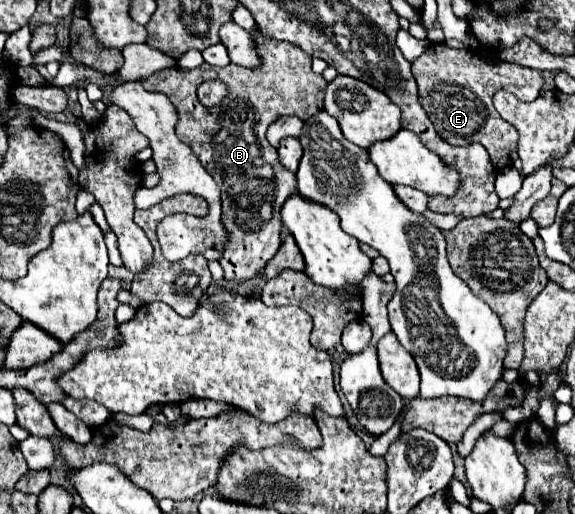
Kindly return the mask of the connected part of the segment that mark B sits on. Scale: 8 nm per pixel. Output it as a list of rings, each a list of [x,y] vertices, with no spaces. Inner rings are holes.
[[[255,30],[255,34],[257,34],[255,46],[257,46],[257,52],[263,60],[263,64],[255,70],[247,70],[237,64],[229,64],[225,68],[201,64],[199,68],[193,68],[193,70],[183,70],[179,66],[173,66],[173,68],[159,70],[157,74],[141,80],[145,90],[161,92],[173,102],[173,106],[179,114],[179,120],[175,126],[179,140],[183,144],[187,144],[199,156],[199,162],[205,166],[205,170],[209,170],[209,174],[213,174],[213,180],[221,188],[223,224],[229,230],[231,238],[229,238],[219,262],[225,270],[225,280],[231,284],[245,284],[247,280],[257,276],[265,268],[265,264],[275,256],[275,252],[279,250],[279,246],[281,246],[281,206],[285,204],[285,200],[289,196],[293,196],[295,184],[297,184],[295,174],[289,172],[279,162],[277,150],[271,150],[271,144],[267,142],[265,132],[267,132],[269,124],[273,124],[279,116],[301,116],[303,120],[309,120],[315,112],[323,110],[323,96],[325,96],[325,88],[327,88],[327,82],[323,80],[323,76],[315,74],[311,70],[311,56],[305,54],[299,46],[295,46],[291,42],[271,40],[271,38],[263,36],[259,30]],[[213,78],[219,78],[227,84],[229,98],[225,98],[225,102],[221,102],[221,106],[205,108],[197,100],[195,90],[201,82],[213,80]]]

